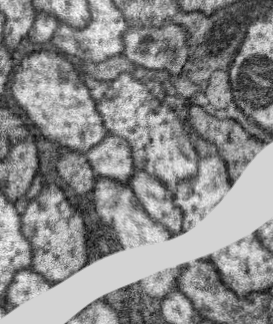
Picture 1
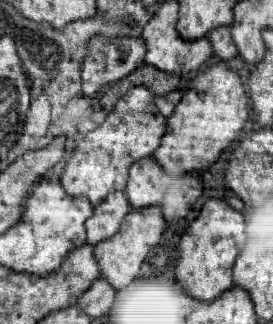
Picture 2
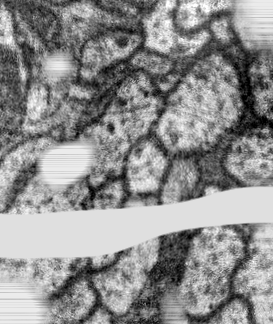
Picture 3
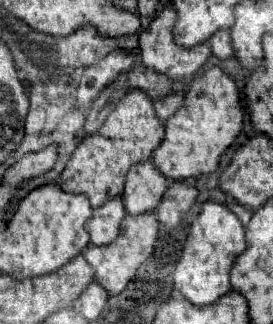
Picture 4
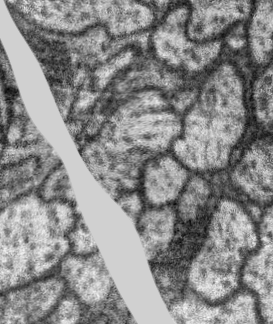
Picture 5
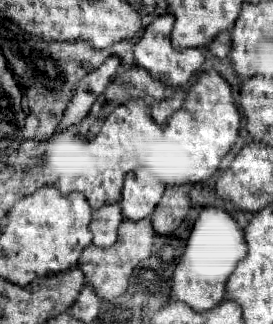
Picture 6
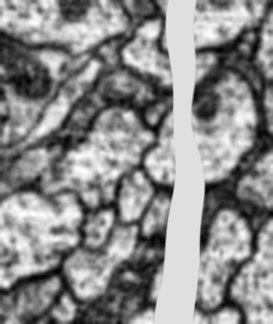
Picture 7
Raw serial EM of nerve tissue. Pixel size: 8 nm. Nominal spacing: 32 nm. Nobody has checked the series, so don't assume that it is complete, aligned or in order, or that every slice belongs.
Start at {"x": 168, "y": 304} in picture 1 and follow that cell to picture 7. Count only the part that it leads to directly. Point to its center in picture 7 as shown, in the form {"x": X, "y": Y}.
{"x": 64, "y": 311}

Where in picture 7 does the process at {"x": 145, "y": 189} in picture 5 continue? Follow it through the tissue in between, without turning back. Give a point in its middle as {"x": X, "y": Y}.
{"x": 136, "y": 192}

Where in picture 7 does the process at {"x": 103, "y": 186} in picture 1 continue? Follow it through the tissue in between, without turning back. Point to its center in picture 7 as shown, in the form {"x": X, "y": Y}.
{"x": 90, "y": 275}

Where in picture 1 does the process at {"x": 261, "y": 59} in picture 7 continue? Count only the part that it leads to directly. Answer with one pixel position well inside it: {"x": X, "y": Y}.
{"x": 14, "y": 0}

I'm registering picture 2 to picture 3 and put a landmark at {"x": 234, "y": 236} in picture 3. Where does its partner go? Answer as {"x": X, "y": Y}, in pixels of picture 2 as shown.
{"x": 234, "y": 222}

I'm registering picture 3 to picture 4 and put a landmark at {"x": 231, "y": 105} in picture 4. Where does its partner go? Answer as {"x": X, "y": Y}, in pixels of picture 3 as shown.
{"x": 231, "y": 93}

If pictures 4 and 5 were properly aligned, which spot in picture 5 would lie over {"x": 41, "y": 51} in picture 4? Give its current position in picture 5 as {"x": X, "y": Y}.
{"x": 51, "y": 46}

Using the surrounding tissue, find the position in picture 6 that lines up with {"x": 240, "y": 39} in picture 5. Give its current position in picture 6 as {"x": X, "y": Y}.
{"x": 225, "y": 46}

